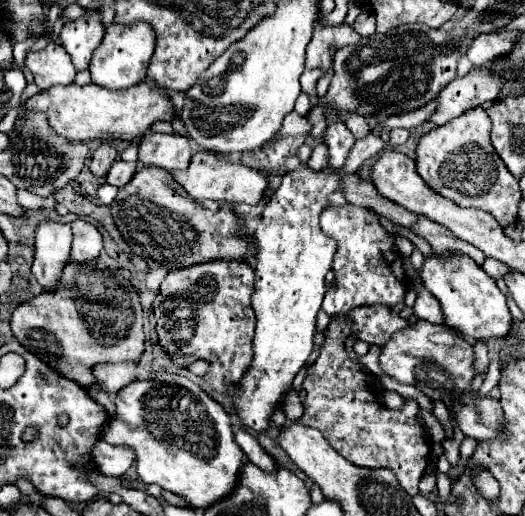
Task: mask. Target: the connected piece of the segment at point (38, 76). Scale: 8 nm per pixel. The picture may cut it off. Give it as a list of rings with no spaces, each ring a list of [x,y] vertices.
[[[50,42],[44,50],[32,52],[26,56],[26,66],[34,74],[34,82],[48,90],[56,84],[72,84],[76,78],[76,68],[68,56],[68,52]]]

